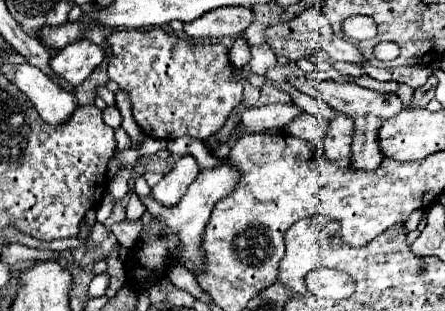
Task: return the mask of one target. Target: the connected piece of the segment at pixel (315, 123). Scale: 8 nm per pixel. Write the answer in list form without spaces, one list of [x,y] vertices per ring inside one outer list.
[[[301,112],[295,120],[291,120],[285,128],[289,134],[297,134],[299,138],[305,138],[307,142],[313,142],[317,150],[323,148],[325,140],[325,120],[317,118],[309,112]]]

